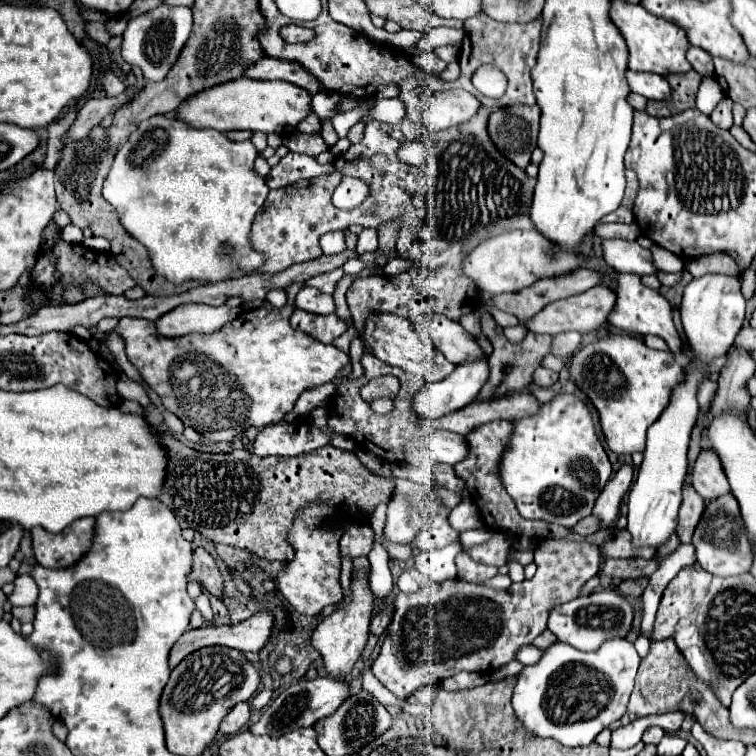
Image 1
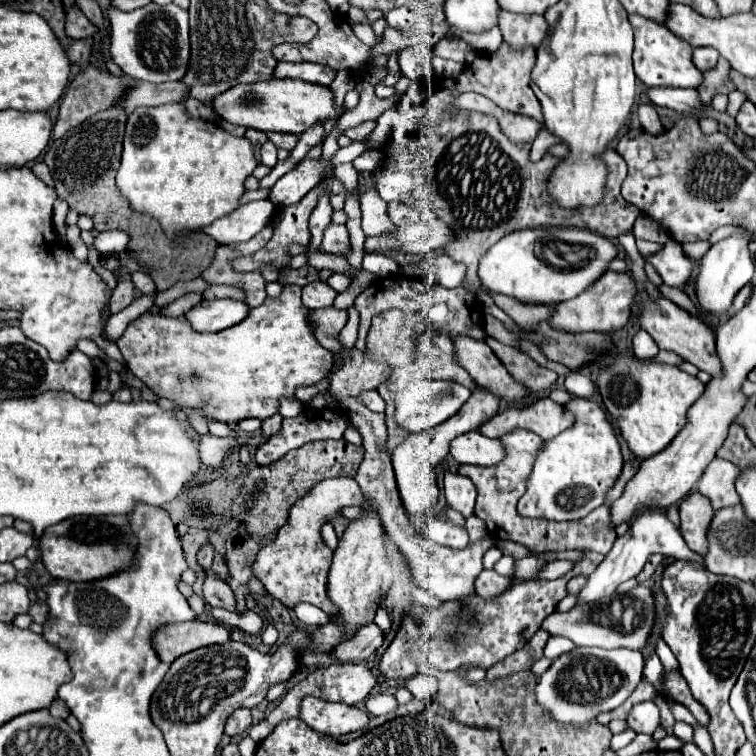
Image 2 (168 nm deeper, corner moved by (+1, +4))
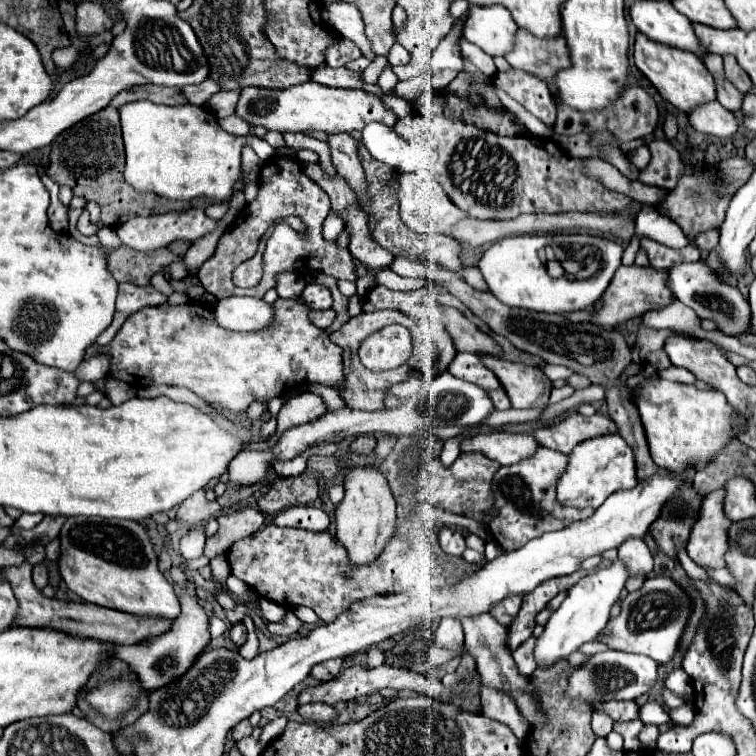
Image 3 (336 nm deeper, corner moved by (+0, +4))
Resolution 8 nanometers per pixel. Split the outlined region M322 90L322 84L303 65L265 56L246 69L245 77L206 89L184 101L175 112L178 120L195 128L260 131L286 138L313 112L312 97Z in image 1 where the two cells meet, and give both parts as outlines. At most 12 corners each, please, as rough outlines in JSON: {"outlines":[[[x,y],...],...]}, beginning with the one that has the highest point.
{"outlines":[[[265,56],[245,71],[254,80],[294,83],[313,96],[322,84],[299,63]],[[245,76],[175,112],[195,128],[294,134],[313,95]]]}

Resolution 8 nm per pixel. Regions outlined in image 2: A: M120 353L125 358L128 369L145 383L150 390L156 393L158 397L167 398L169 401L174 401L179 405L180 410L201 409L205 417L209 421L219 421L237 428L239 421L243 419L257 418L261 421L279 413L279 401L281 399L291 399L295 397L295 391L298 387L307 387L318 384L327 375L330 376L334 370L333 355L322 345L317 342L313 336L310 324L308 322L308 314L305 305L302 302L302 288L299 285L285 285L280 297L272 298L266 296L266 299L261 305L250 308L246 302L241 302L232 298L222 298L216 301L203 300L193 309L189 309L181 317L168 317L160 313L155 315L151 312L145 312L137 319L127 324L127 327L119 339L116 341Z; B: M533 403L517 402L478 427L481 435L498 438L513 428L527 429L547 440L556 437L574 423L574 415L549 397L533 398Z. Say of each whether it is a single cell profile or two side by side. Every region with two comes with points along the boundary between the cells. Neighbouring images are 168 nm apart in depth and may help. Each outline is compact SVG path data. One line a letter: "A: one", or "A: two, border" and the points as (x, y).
A: two, border (250, 308), (246, 315), (238, 322), (214, 332), (196, 331), (185, 321), (184, 316)
B: one

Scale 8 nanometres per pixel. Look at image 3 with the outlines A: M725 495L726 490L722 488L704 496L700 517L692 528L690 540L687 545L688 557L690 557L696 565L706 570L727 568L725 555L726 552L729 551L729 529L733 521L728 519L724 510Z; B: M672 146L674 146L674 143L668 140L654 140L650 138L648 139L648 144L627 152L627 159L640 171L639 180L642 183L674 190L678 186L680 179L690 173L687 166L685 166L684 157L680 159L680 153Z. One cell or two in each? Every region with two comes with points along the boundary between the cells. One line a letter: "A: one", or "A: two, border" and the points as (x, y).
A: one
B: two, border (647, 144), (650, 160), (640, 172)

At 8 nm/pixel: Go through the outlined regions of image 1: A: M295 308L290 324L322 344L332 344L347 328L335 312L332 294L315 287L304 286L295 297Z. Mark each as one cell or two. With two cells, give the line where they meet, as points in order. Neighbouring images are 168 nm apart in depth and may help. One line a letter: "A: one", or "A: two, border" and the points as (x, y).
A: two, border (295, 308), (301, 308), (310, 313), (333, 313)

